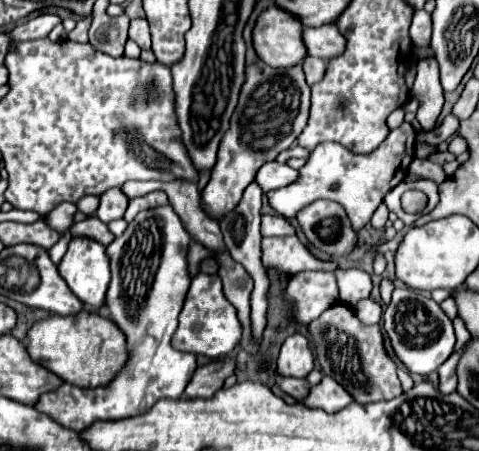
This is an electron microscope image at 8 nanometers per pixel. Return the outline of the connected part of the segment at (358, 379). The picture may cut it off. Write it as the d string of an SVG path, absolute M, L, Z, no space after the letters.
M336 303L326 313L322 313L318 319L314 319L308 325L308 329L316 345L316 359L322 367L322 373L342 383L346 391L350 391L354 401L374 403L374 401L394 399L402 393L402 387L396 375L396 365L384 351L382 333L378 325L364 327L356 319L350 307Z

